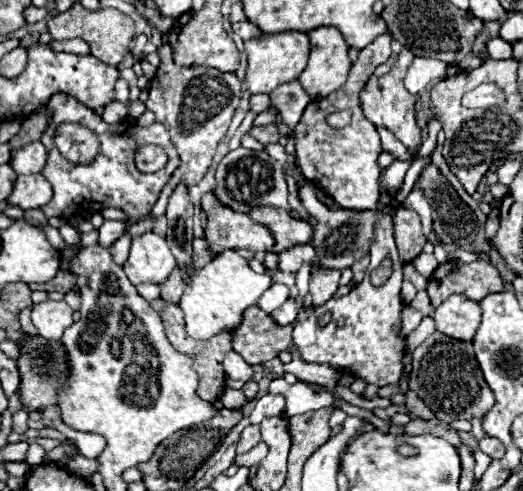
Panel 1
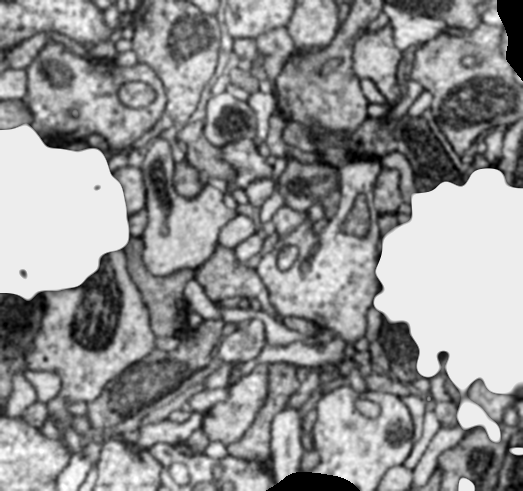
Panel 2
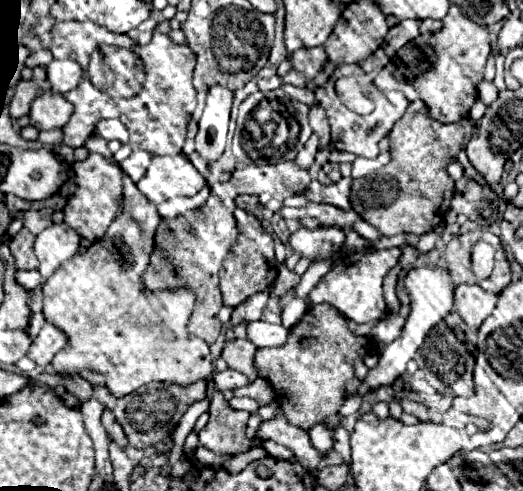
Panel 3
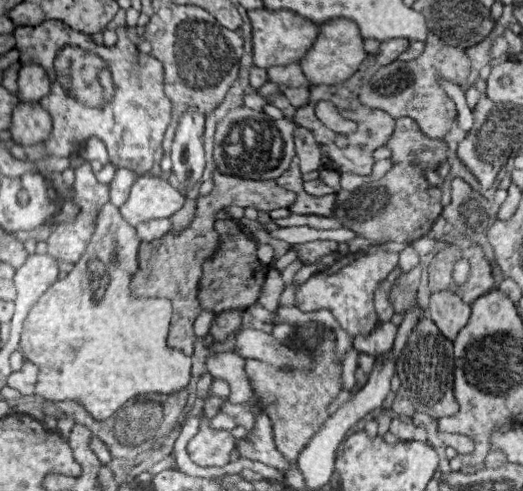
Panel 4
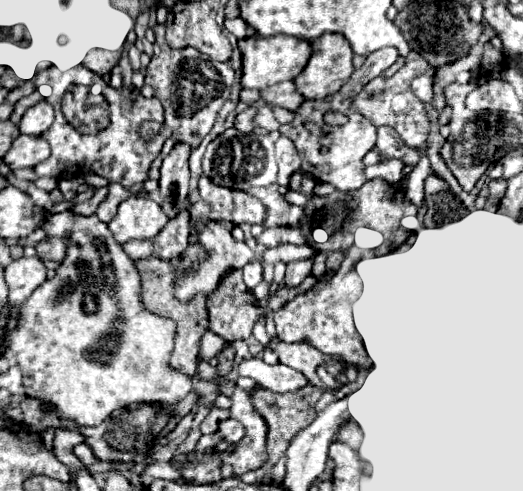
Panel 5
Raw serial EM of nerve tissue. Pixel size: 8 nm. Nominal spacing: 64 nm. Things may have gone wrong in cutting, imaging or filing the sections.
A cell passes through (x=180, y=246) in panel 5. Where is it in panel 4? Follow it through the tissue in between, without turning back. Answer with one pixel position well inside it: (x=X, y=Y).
(x=181, y=222)

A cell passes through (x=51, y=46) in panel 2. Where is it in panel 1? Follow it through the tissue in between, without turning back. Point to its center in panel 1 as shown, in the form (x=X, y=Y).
(x=113, y=178)

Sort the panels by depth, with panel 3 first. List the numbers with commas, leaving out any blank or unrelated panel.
3, 4, 5, 1, 2

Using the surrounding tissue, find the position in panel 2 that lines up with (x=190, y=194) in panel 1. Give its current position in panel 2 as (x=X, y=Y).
(x=174, y=130)

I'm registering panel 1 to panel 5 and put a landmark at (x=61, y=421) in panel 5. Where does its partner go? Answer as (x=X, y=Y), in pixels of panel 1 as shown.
(x=108, y=459)

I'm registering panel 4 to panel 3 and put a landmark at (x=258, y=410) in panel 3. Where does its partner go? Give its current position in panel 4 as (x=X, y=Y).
(x=244, y=427)

